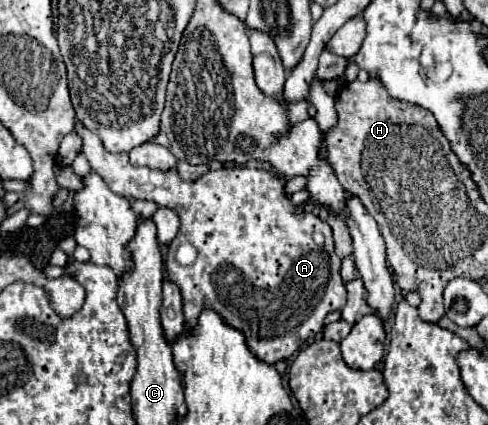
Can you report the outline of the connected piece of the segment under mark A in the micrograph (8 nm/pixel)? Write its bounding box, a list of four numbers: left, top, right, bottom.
[76,121,346,365]

